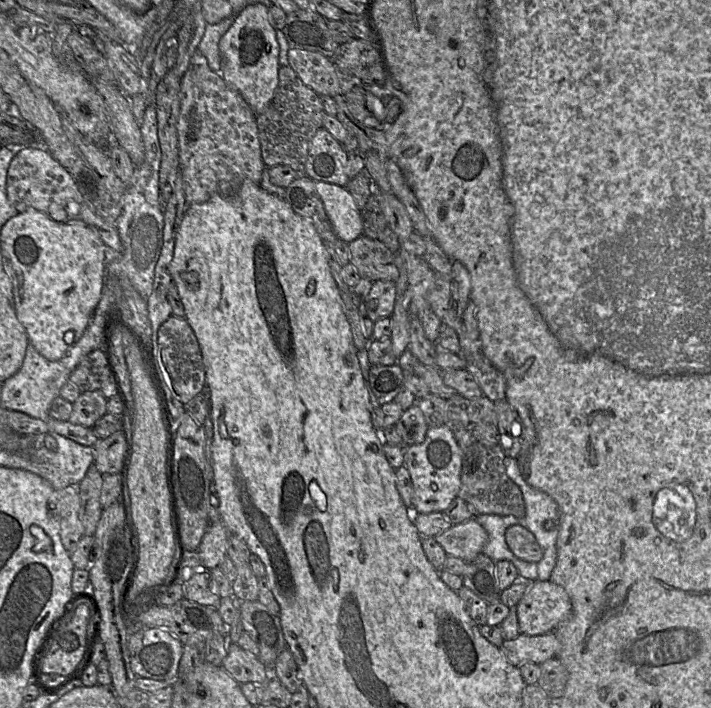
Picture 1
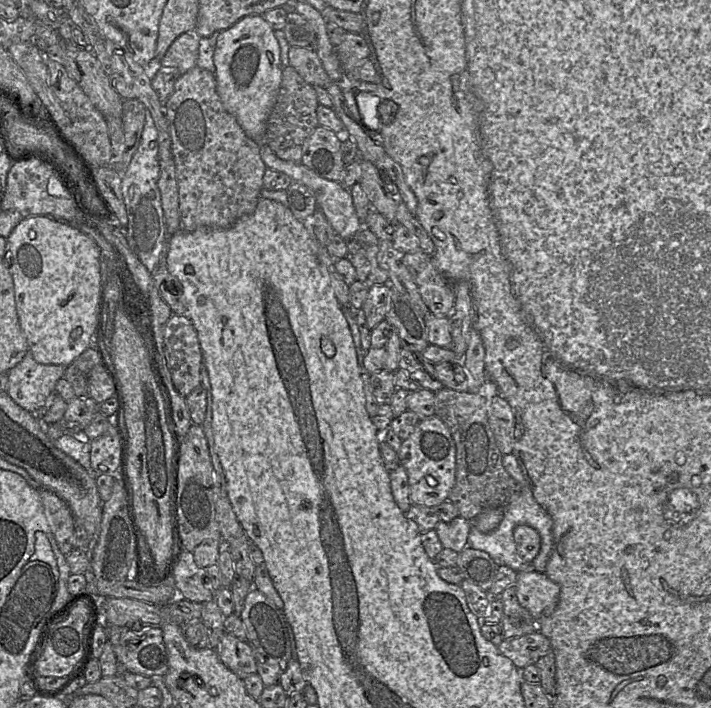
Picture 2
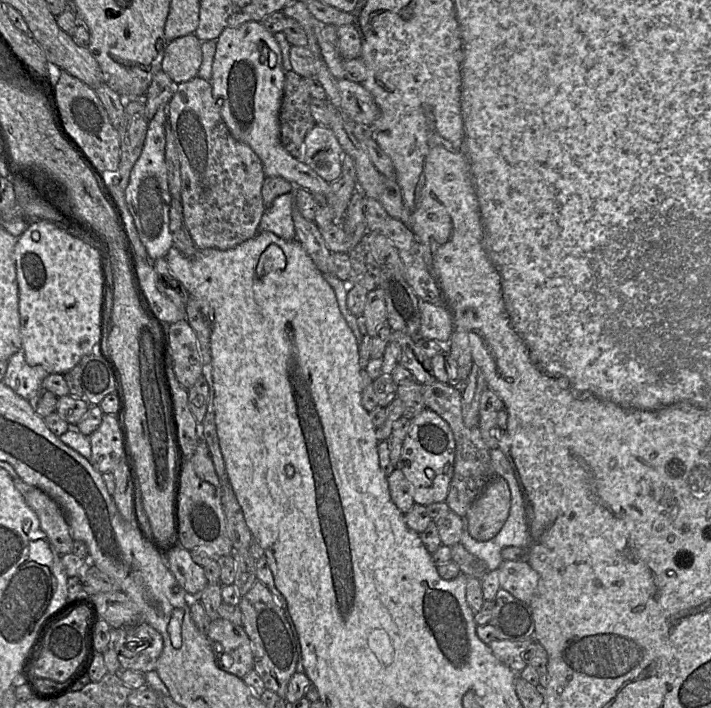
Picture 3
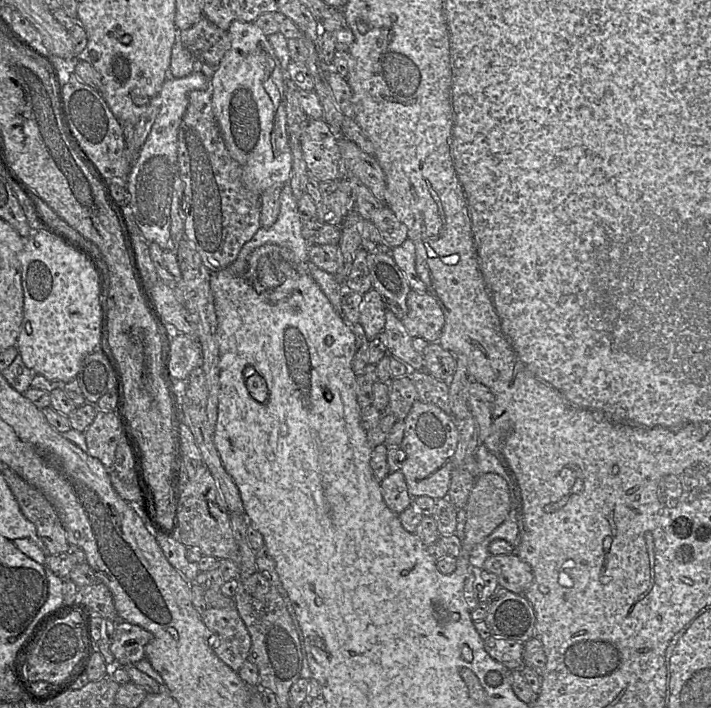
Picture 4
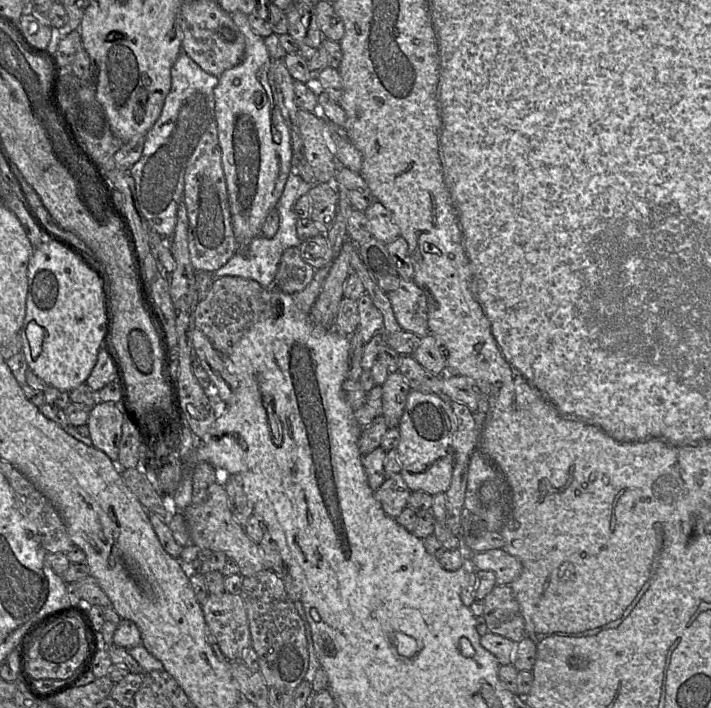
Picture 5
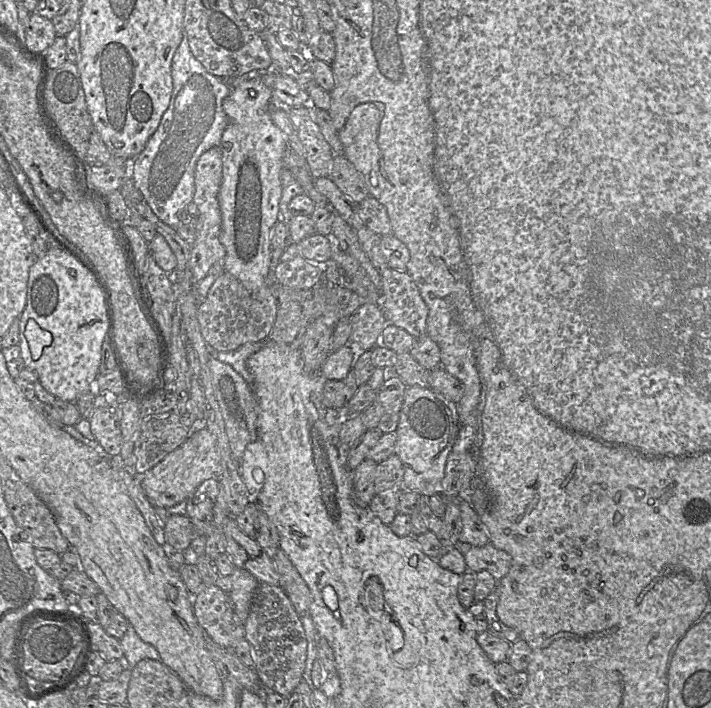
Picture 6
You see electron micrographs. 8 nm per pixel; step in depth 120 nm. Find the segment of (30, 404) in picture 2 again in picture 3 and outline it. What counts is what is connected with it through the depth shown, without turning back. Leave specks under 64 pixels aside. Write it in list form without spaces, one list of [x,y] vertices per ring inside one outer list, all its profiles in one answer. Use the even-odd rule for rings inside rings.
[[[21,349],[7,361],[3,384],[23,399],[30,400],[36,395],[43,379],[49,373],[41,365],[28,365]]]

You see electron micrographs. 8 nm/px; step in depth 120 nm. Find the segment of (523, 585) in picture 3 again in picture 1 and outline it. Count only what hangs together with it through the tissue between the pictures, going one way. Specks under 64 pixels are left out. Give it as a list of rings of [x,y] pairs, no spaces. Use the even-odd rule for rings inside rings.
[[[550,580],[533,581],[517,605],[520,634],[553,633],[572,614],[572,603],[565,589]]]

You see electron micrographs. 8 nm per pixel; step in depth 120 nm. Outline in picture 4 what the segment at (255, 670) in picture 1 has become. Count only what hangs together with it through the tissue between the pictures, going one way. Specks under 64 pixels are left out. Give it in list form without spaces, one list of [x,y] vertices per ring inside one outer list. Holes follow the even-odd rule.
[[[209,607],[202,620],[210,632],[209,646],[226,665],[238,672],[251,651],[251,637],[236,607]]]

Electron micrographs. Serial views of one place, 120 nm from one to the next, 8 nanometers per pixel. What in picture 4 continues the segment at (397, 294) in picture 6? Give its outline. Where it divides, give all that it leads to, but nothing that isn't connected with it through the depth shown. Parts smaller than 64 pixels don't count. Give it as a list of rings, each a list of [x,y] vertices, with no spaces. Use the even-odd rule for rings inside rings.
[[[411,290],[407,296],[408,312],[401,322],[412,338],[421,337],[429,343],[438,342],[445,323],[438,302],[427,292]]]

